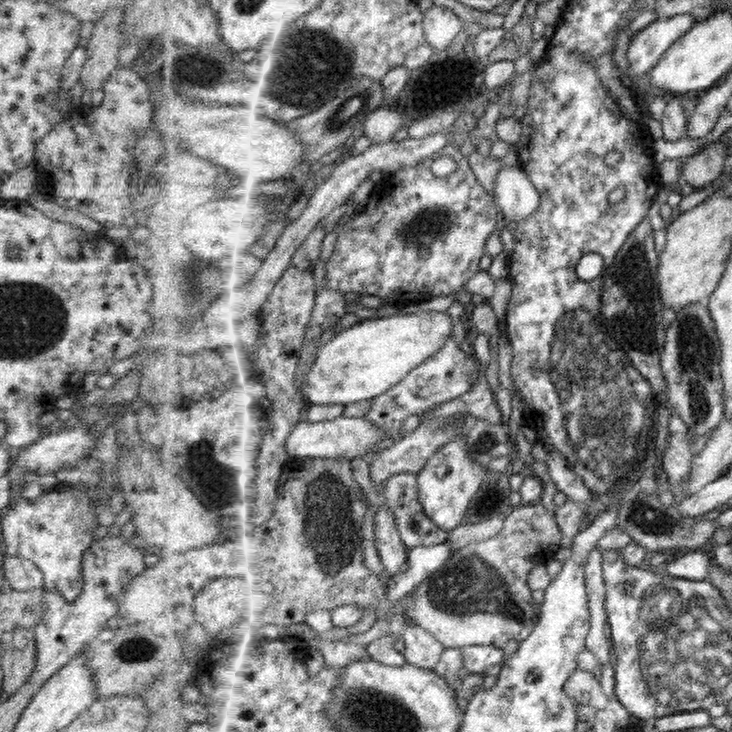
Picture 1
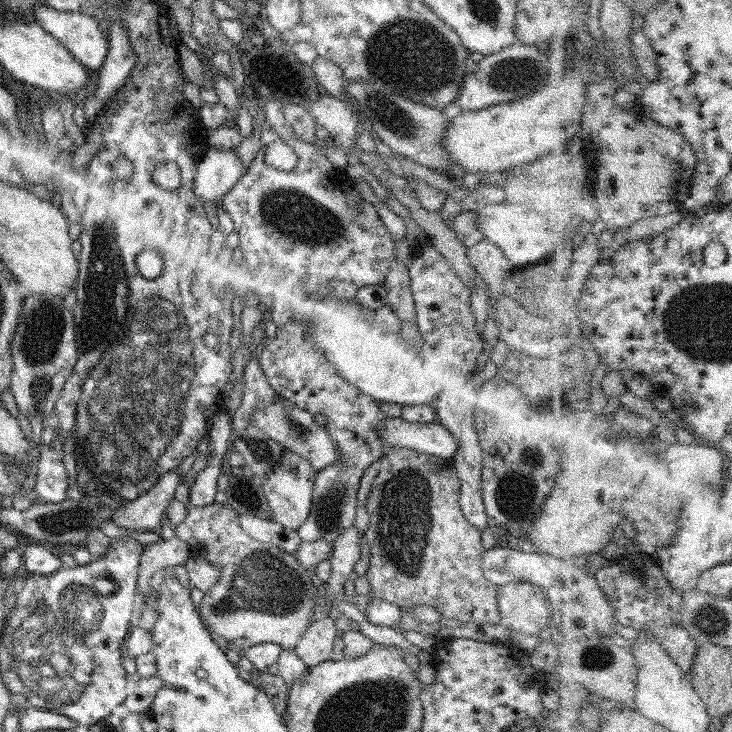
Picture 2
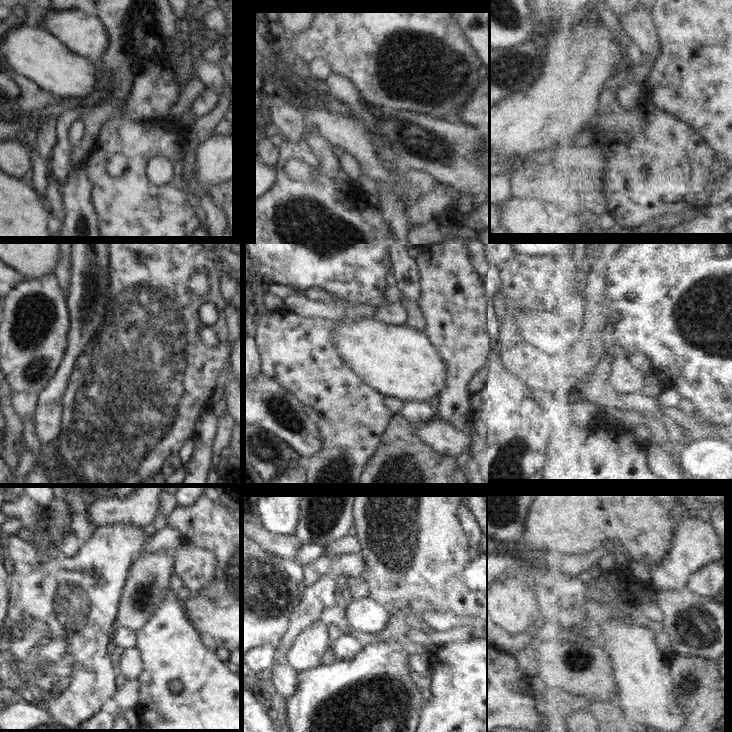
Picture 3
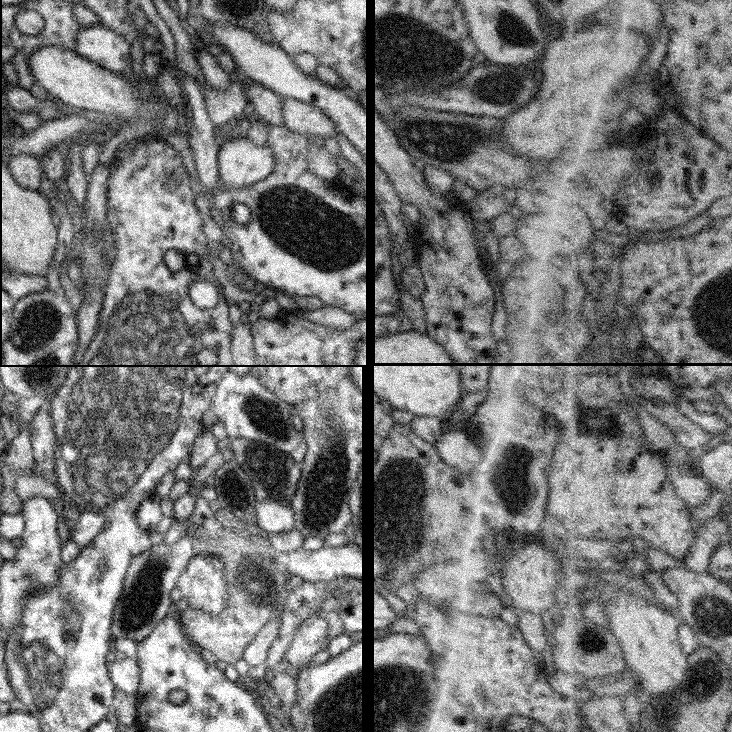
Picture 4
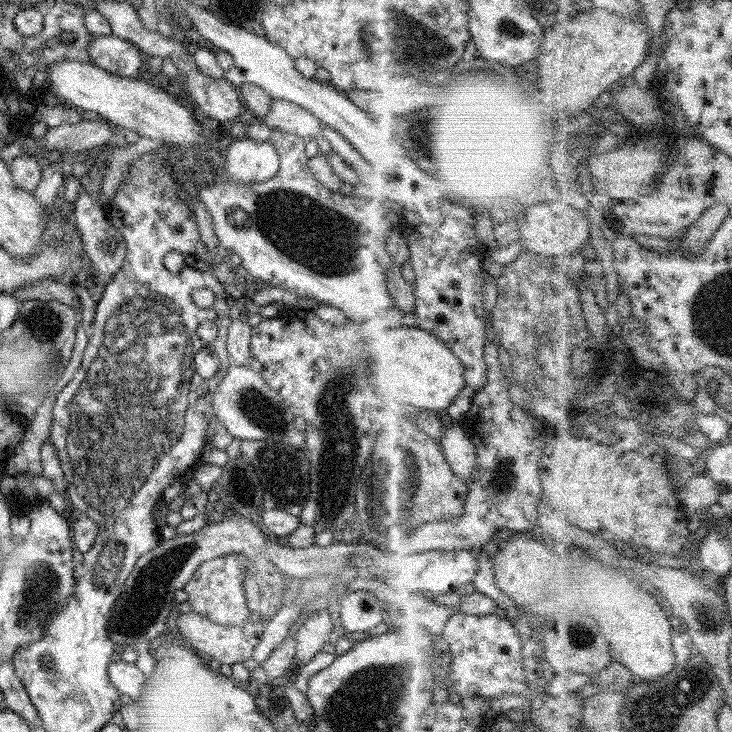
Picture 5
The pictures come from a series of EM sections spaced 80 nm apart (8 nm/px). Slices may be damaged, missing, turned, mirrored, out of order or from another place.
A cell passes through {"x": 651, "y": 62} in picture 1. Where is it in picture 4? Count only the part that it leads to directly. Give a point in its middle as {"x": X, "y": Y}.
{"x": 99, "y": 44}

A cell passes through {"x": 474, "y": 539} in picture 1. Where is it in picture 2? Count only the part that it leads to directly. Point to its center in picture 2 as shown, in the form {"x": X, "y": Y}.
{"x": 269, "y": 532}

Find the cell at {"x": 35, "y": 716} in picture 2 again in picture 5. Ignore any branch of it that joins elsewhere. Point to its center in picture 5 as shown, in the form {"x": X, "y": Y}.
{"x": 10, "y": 729}

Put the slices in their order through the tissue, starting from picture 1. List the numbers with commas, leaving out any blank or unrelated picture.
1, 2, 3, 4, 5

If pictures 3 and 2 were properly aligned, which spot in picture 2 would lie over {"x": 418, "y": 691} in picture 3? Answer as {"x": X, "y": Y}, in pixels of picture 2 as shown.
{"x": 426, "y": 686}

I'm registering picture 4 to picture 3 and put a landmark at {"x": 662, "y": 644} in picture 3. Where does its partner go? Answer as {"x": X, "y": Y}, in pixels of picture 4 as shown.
{"x": 680, "y": 631}

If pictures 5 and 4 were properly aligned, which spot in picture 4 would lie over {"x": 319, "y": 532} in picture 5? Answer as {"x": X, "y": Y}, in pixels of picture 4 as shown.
{"x": 313, "y": 531}

